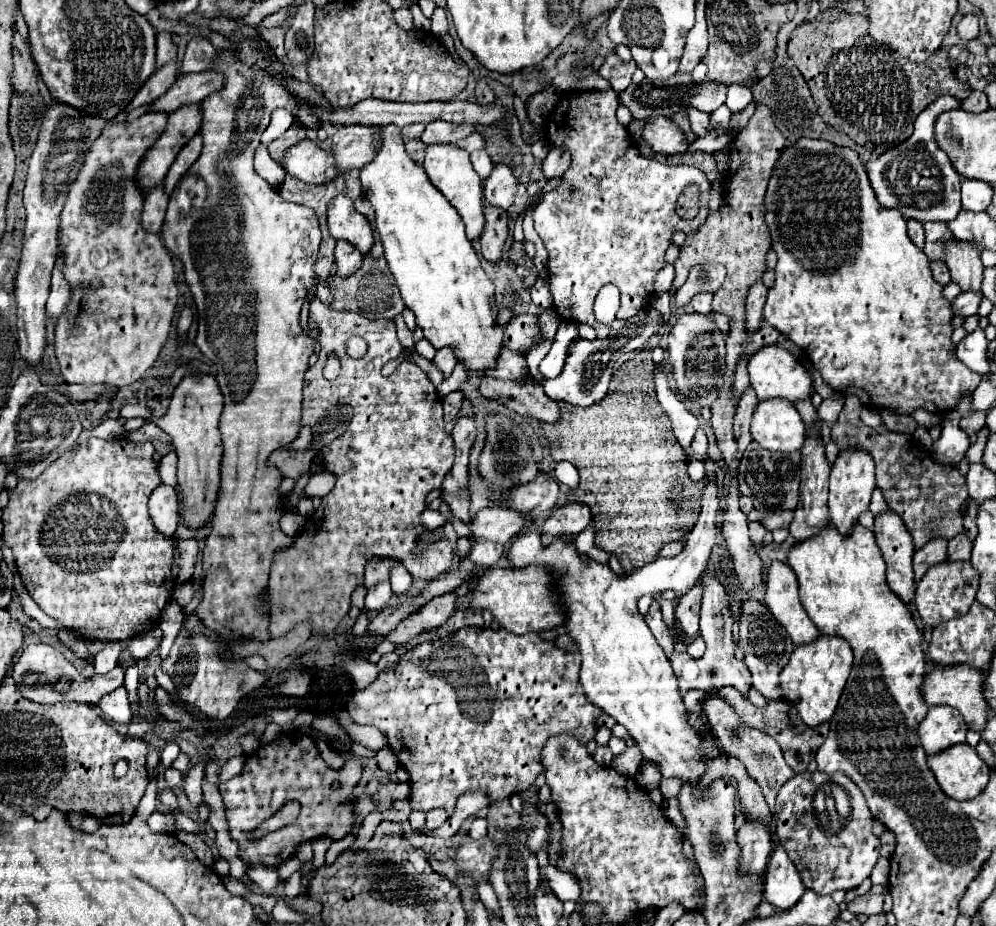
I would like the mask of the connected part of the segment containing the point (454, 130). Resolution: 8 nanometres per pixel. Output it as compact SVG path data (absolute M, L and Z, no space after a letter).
M435 120L429 122L425 126L425 132L421 136L421 140L425 144L455 144L459 140L463 140L465 136L469 136L471 132L475 132L475 124L451 124L451 122L443 122L443 120Z

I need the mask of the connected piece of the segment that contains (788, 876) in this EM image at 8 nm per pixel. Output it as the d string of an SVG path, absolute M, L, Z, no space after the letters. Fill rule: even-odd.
M777 846L769 858L765 878L763 878L763 896L775 908L791 908L803 894L805 886L799 870L789 860L783 846Z

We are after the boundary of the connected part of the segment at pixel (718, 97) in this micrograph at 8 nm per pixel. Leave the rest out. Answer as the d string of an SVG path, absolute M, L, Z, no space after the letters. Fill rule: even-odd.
M675 74L673 78L665 80L665 82L649 82L643 80L641 84L631 84L621 96L619 102L625 104L633 118L647 118L647 116L673 116L675 112L681 112L685 106L695 106L701 112L715 112L721 104L725 104L725 94L727 94L727 86L717 82L717 80L705 80L703 84L697 84L691 80L691 74Z

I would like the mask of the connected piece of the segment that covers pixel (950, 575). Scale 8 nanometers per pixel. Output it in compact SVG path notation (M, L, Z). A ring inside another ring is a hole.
M943 562L925 572L915 590L915 604L925 626L939 626L955 616L965 614L977 594L977 572L971 562Z

